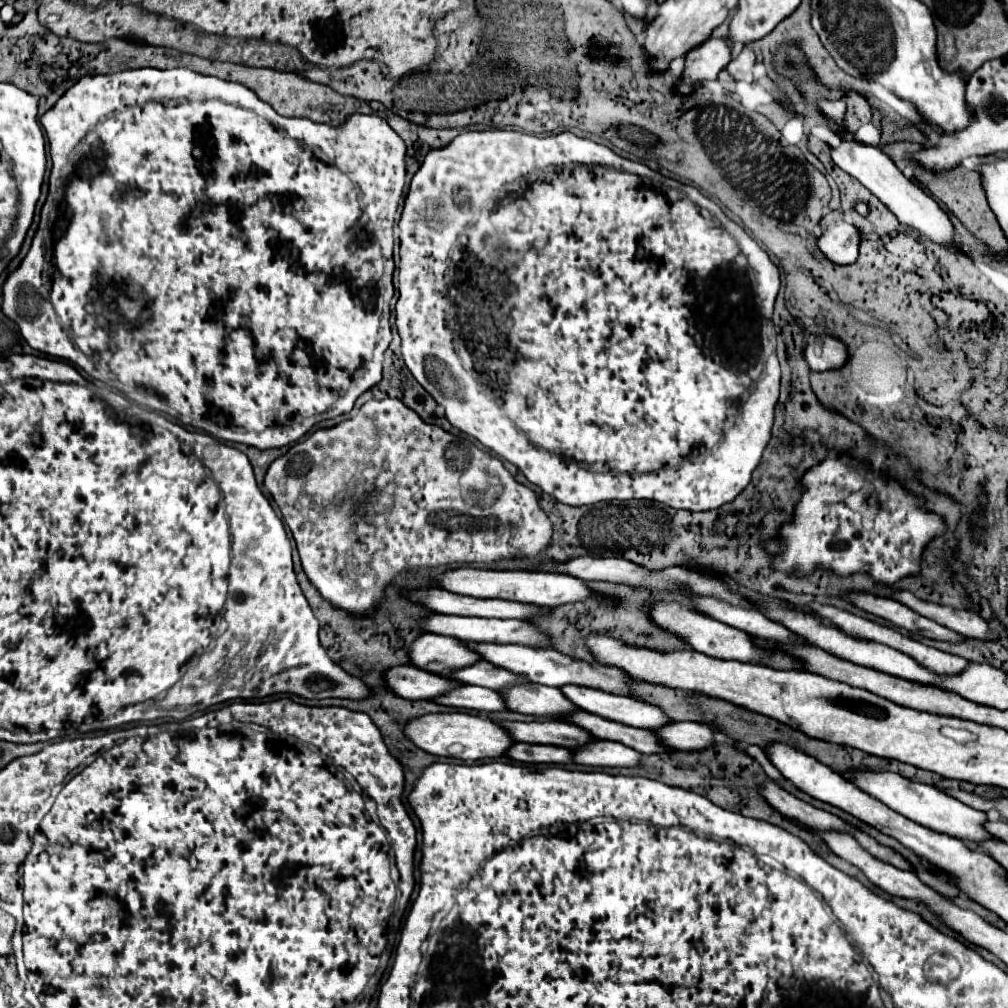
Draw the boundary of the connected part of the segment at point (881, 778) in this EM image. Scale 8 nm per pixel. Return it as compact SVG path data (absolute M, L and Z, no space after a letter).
M862 770L856 774L848 774L846 778L854 780L854 784L858 788L862 788L870 796L878 798L880 802L884 802L892 810L900 812L902 816L906 816L930 830L936 830L940 834L958 838L958 840L966 842L968 846L978 846L978 844L982 844L982 840L998 840L986 832L984 824L988 822L988 816L984 812L978 812L978 810L962 804L960 800L944 794L942 790L938 790L934 786L928 786L922 782L912 782L896 772L864 772Z

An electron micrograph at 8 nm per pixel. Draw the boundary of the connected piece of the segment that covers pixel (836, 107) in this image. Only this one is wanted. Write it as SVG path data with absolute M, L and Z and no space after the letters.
M822 102L820 104L820 108L822 108L822 112L824 114L828 114L830 118L834 118L834 120L842 120L842 116L844 116L844 110L846 110L846 106L844 106L844 102Z

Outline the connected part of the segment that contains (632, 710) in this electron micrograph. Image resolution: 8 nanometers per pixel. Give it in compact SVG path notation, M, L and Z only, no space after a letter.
M574 684L564 686L562 692L578 708L590 714L598 714L606 720L626 724L626 726L658 730L658 728L664 728L666 724L672 724L670 716L666 716L662 708L654 704L646 704L636 698L616 696L616 694L608 694L608 692L600 692L600 690L592 690L584 686L574 686Z

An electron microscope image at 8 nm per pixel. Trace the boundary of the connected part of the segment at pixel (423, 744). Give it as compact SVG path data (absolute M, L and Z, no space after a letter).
M448 712L448 714L426 714L422 718L410 720L406 724L406 736L422 750L438 756L454 756L460 760L488 760L488 758L500 758L504 756L512 746L514 738L510 738L510 732L504 732L502 724L466 714L466 712Z

